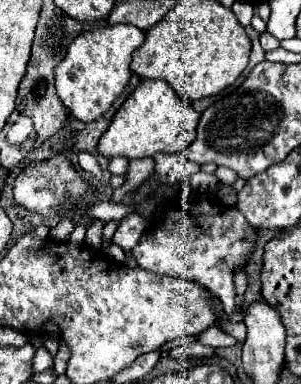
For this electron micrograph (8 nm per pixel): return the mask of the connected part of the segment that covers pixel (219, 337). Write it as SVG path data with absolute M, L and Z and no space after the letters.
M209 326L205 332L201 332L199 336L197 336L197 340L201 342L201 344L207 344L207 346L211 346L211 348L227 348L227 346L235 346L237 344L237 340L233 338L233 336L229 336L227 332L223 332L219 326Z

